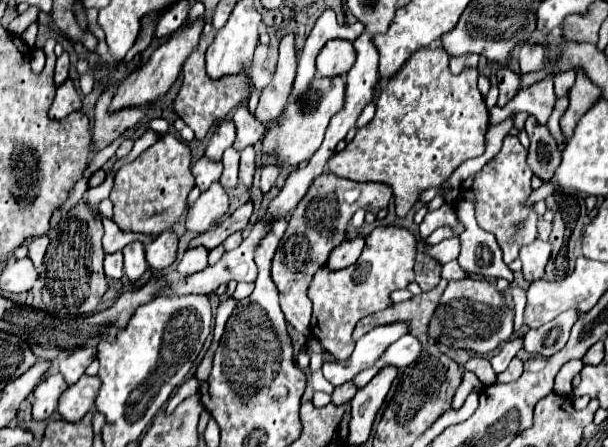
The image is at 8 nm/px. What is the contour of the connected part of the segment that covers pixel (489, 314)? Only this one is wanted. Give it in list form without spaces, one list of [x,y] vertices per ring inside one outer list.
[[[469,277],[463,281],[449,281],[443,297],[439,299],[439,307],[429,321],[427,335],[451,349],[469,349],[477,355],[487,355],[511,339],[513,309],[503,301],[497,287],[485,279]]]

